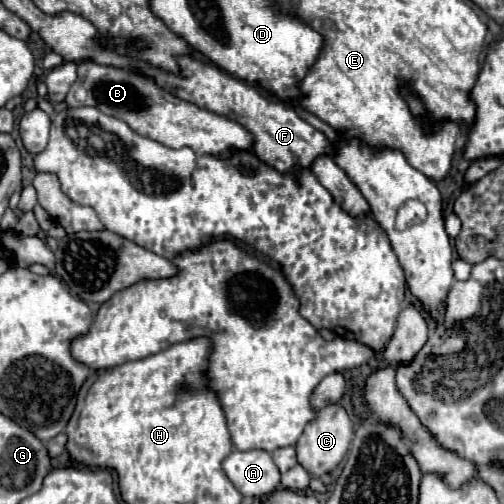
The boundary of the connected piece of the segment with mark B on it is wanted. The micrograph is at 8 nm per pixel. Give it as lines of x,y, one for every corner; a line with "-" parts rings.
83,60
77,64
77,80
71,86
65,102
71,108
79,108
79,106
95,106
101,112
109,114
109,116
117,116
119,120
127,122
137,134
151,138
155,142
161,142
163,146
169,148
183,148
189,146
193,148
193,152
197,152
197,156
233,156
233,152
251,152
253,150
253,134
239,122
229,120
227,116
197,108
197,104
185,104
185,100
177,100
177,96
169,96
169,92
165,92
165,88
157,88
157,84
153,84
153,80
145,80
145,76
133,76
133,72
129,72
129,68
109,68
107,64
97,64
93,60

